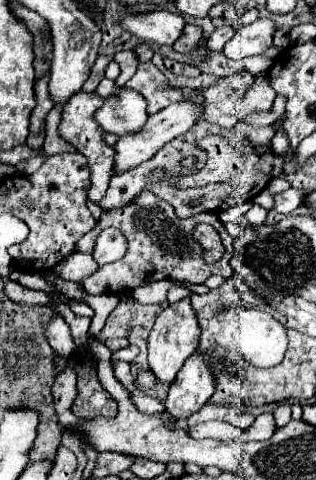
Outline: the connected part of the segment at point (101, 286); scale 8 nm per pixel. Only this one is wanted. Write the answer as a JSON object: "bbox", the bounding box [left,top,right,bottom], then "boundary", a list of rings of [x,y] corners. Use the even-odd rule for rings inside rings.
{"bbox":[78,190,234,296],"boundary":[[[142,190],[138,194],[138,198],[134,198],[130,204],[126,204],[122,208],[104,210],[100,220],[98,220],[98,226],[90,234],[80,238],[78,252],[92,252],[98,230],[108,228],[108,226],[114,226],[124,234],[124,238],[128,242],[128,250],[126,250],[124,258],[120,258],[112,264],[100,266],[90,278],[86,278],[82,282],[82,286],[88,294],[126,296],[128,290],[134,290],[138,286],[144,286],[144,284],[150,284],[150,282],[156,282],[156,280],[164,280],[164,278],[190,282],[190,284],[202,284],[210,274],[218,274],[222,278],[230,278],[234,274],[234,270],[230,266],[230,254],[232,254],[232,242],[234,240],[230,238],[224,224],[220,224],[218,216],[214,212],[200,212],[200,214],[194,214],[190,218],[178,218],[170,204],[156,198],[150,190]],[[202,222],[216,228],[216,232],[220,234],[222,244],[226,248],[224,256],[218,262],[212,262],[212,264],[204,262],[204,250],[196,242],[196,238],[192,236],[194,226],[198,226]]]}

